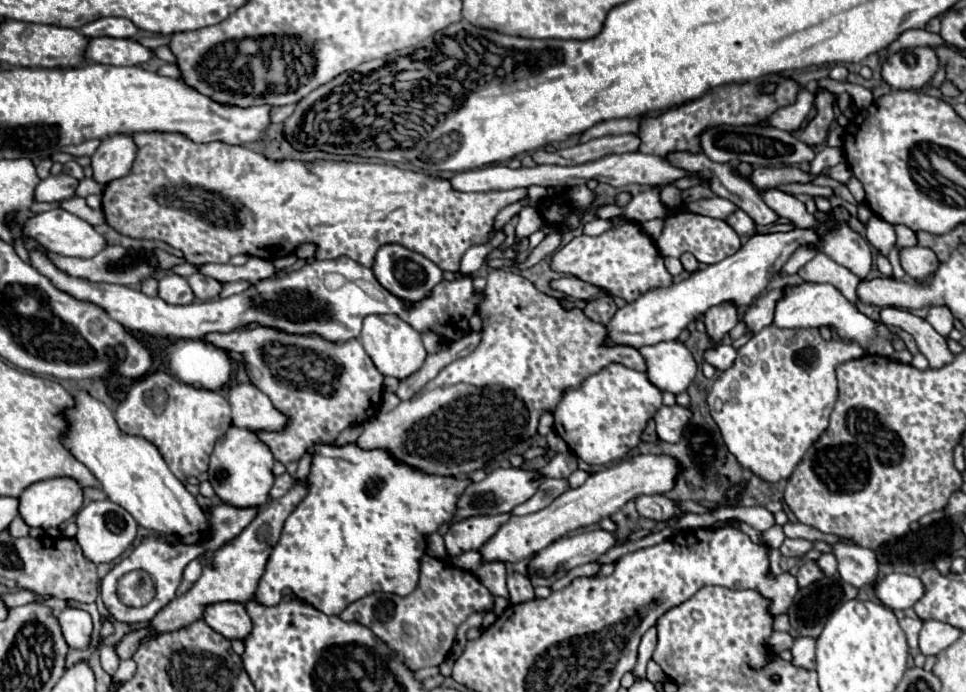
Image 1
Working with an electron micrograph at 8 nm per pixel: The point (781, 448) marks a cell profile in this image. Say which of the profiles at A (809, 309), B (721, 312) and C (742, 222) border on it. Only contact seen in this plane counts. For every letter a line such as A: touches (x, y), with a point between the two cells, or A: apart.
A: touches (794, 328)
B: apart
C: apart

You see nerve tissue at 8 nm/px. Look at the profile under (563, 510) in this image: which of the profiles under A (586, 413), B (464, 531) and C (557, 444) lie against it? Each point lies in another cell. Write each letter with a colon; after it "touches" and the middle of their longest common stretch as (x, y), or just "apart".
A: touches (614, 462)
B: touches (495, 532)
C: apart

